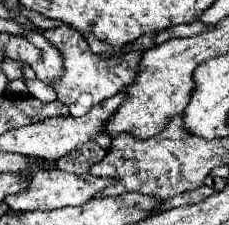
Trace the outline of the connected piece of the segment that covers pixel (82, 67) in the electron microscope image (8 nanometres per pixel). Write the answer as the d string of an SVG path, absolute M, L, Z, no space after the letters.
M60 26L60 28L46 30L44 36L64 56L66 72L60 78L60 82L54 84L54 90L56 90L58 100L70 108L70 114L74 118L80 118L80 116L88 114L90 108L96 106L98 102L102 102L102 100L126 90L128 86L132 86L136 76L138 76L138 62L146 54L146 50L130 50L120 58L102 58L100 54L94 54L90 50L88 42L84 40L84 36L80 36L76 30L70 30L70 26Z

